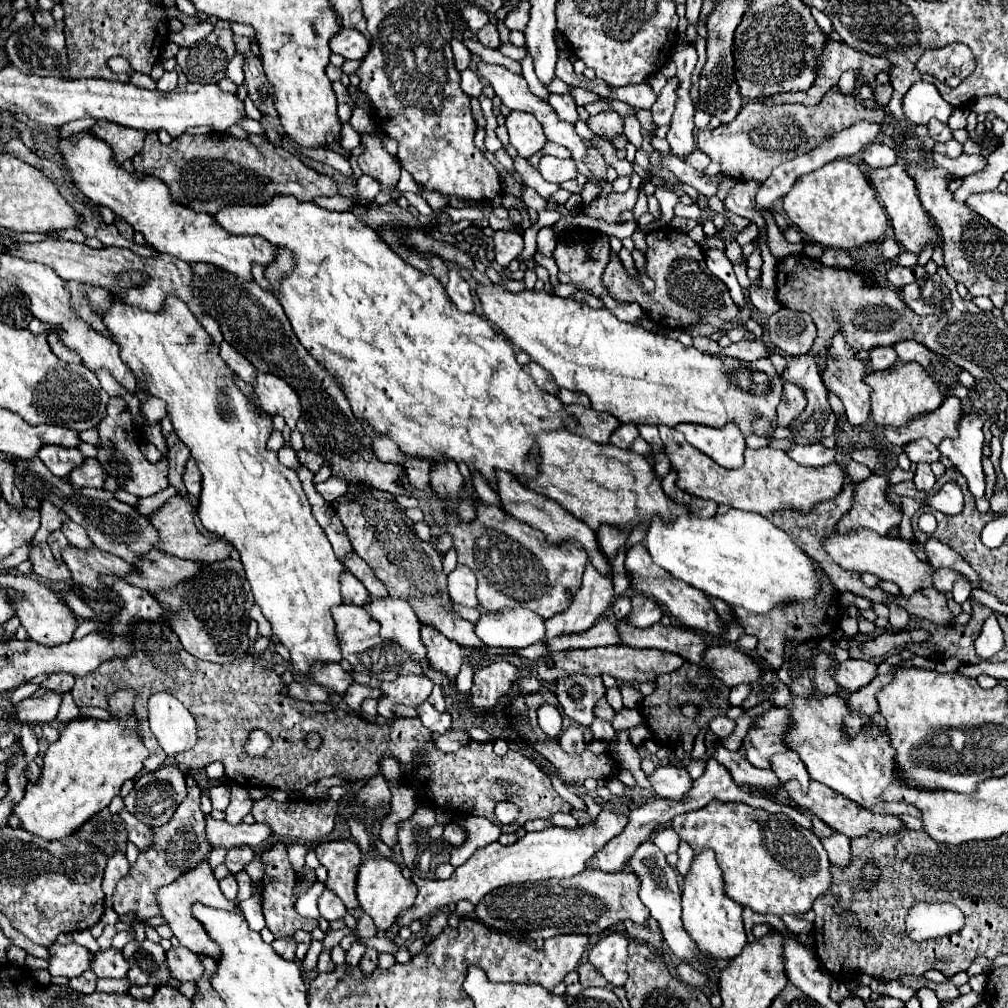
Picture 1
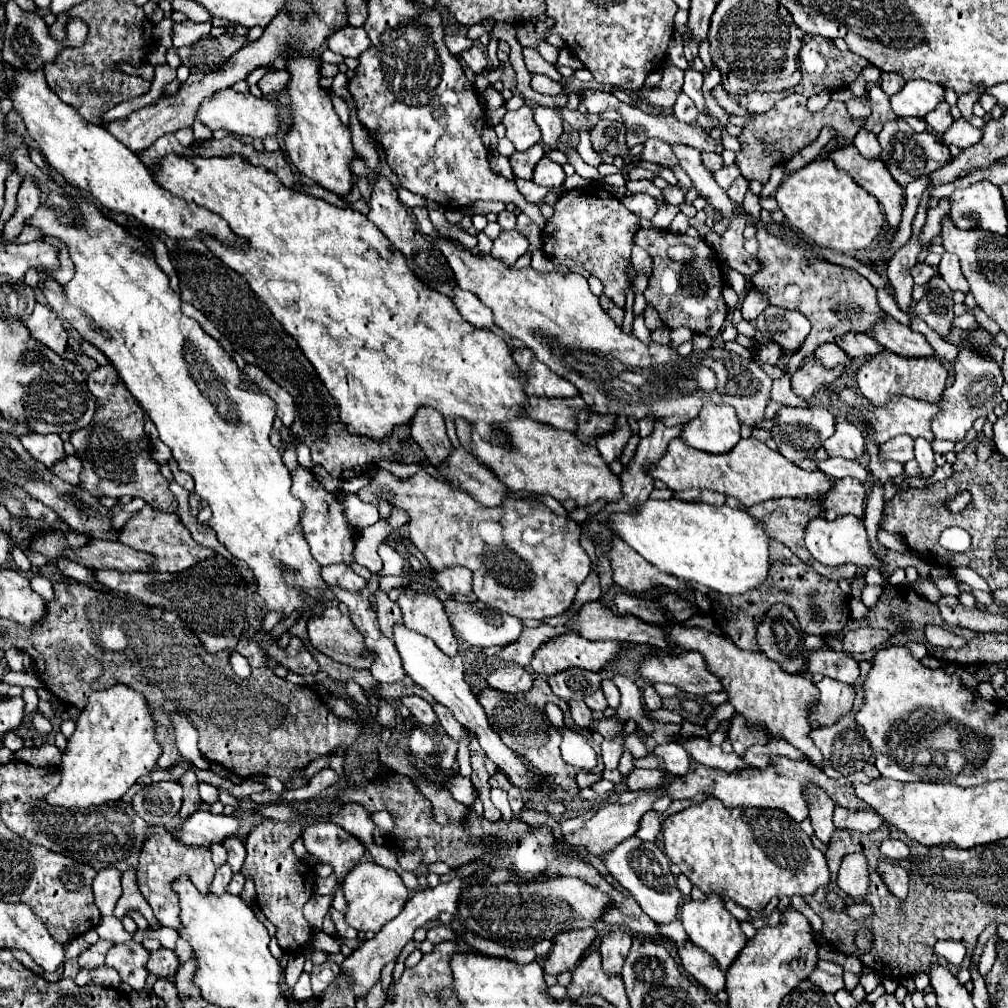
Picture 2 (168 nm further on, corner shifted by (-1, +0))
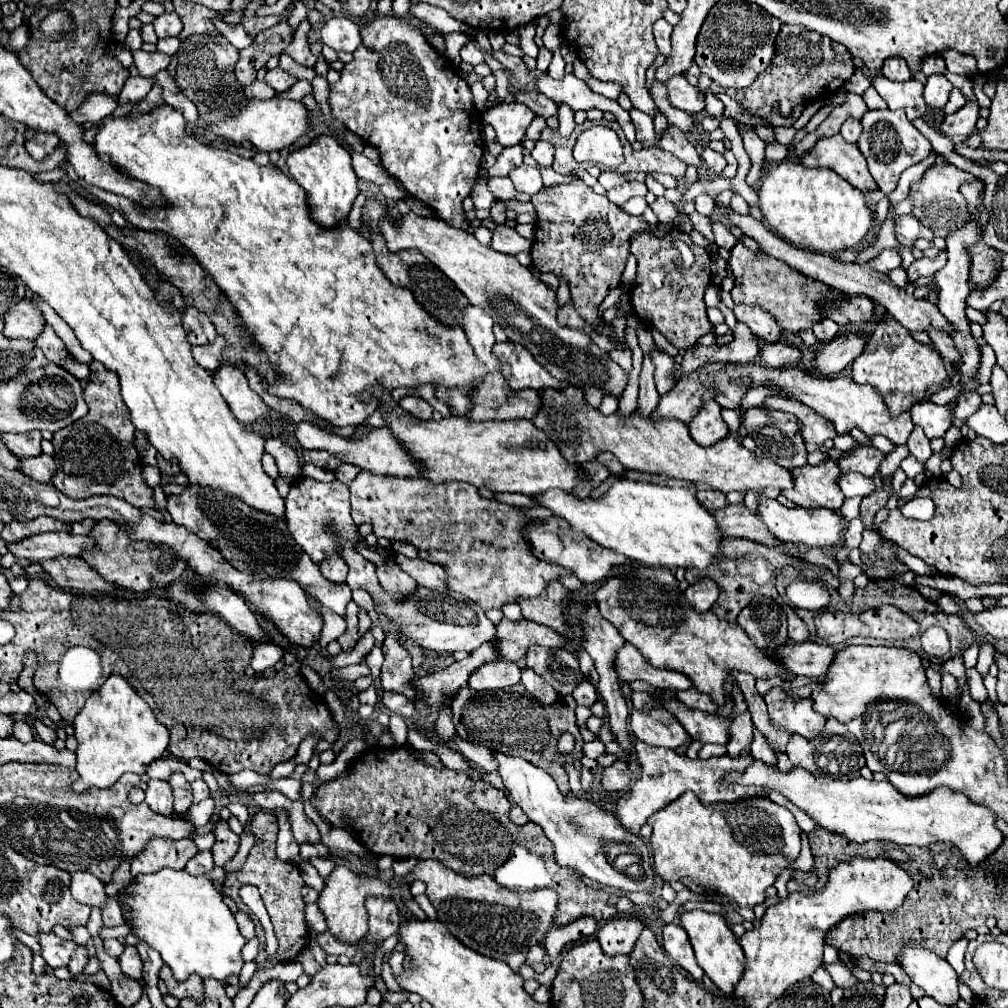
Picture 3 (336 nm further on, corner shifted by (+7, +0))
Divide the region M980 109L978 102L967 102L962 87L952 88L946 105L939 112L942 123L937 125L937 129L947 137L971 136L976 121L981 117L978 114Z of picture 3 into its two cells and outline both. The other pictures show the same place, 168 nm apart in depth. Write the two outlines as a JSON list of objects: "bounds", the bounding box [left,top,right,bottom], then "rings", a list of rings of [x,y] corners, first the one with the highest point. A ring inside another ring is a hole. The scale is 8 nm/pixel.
[{"bounds":[939,87,967,117],"rings":[[[962,87],[952,88],[946,105],[944,105],[944,108],[939,112],[940,117],[956,113],[961,106],[965,105],[965,102],[967,102],[967,99]]]},{"bounds":[937,102,981,137],"rings":[[[965,102],[965,105],[961,106],[956,113],[941,117],[942,123],[940,126],[937,125],[937,129],[947,137],[953,135],[971,136],[976,127],[976,121],[981,117],[978,114],[980,109],[978,102]]]}]

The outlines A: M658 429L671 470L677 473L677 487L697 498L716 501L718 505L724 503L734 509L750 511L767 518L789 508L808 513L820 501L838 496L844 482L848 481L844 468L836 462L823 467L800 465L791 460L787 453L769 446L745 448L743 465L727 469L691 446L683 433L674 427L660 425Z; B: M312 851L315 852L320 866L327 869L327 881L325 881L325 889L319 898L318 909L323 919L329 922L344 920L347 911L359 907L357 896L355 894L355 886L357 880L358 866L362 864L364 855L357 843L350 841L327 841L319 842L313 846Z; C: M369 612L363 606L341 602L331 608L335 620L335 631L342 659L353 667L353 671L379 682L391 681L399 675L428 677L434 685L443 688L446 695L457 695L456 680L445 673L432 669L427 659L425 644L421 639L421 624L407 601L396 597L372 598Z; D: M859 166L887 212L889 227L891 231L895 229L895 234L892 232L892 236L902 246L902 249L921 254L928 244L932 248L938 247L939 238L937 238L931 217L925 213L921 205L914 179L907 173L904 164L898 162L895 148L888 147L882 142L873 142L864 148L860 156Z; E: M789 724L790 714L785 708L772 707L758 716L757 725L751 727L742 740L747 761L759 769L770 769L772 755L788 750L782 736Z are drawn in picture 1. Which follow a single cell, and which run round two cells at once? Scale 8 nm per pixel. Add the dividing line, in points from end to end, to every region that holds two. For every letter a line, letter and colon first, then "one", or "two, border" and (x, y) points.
A: one
B: two, border (325, 888), (328, 888), (348, 909)
C: two, border (369, 612), (379, 626), (378, 633), (386, 640), (398, 644), (416, 661), (421, 674)
D: two, border (860, 161), (874, 168), (898, 162)
E: one

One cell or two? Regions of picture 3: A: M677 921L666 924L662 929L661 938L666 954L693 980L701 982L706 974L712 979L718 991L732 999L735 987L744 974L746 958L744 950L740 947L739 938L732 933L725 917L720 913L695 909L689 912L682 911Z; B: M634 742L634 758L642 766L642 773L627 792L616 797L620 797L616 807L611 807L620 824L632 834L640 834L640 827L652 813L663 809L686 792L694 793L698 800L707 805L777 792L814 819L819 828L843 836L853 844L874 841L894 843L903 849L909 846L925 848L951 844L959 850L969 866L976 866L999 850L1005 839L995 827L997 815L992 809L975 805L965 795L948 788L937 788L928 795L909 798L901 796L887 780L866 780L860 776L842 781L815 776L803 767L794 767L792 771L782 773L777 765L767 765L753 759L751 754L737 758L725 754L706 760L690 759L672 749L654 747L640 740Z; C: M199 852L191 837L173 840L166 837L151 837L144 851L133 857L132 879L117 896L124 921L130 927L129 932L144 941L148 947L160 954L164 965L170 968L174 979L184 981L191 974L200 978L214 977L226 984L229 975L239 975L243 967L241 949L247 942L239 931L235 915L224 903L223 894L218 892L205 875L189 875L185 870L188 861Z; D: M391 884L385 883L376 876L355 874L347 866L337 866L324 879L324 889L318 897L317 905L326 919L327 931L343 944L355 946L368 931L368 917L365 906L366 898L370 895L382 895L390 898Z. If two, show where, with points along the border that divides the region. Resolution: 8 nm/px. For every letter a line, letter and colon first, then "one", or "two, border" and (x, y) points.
A: two, border (677, 922), (687, 934), (695, 961), (705, 973)
B: two, border (753, 759), (746, 768), (732, 770), (721, 782), (752, 785), (762, 788), (766, 793)
C: two, border (184, 870), (164, 866), (156, 872), (138, 873), (132, 876)
D: one

